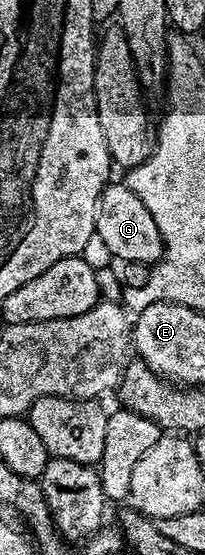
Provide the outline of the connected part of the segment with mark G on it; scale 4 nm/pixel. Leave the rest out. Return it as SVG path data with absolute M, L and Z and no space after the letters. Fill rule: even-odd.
M121 180L110 181L99 196L95 216L95 238L98 243L101 241L105 245L107 253L121 258L122 263L138 262L152 267L161 261L165 252L161 233L151 212L147 212L147 204L143 204L143 200L139 200L139 196L135 196L135 192L131 192Z

